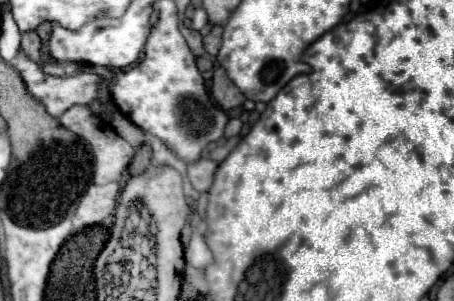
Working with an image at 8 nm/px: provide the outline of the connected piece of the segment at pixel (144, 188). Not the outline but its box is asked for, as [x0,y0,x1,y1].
[112,166,190,240]

